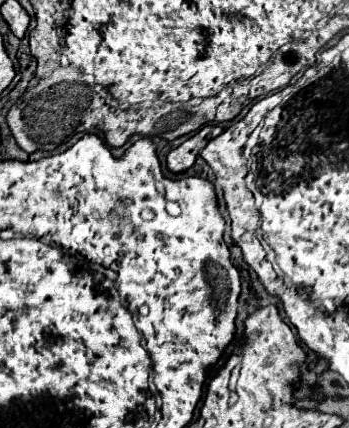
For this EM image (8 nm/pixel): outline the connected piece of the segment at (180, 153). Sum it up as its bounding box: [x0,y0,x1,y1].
[167,125,223,173]

